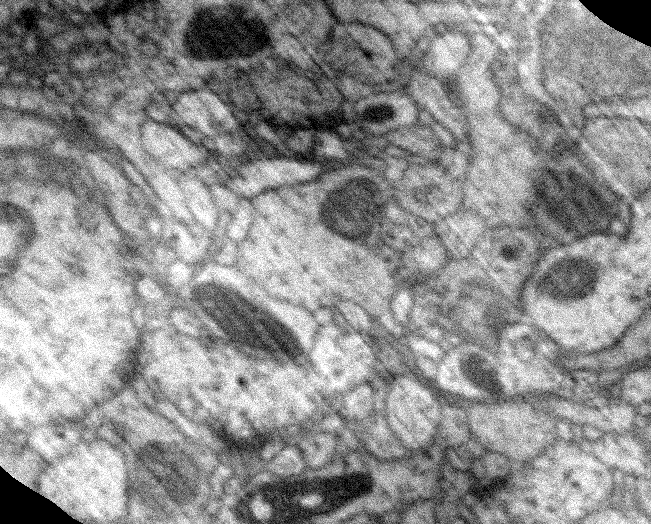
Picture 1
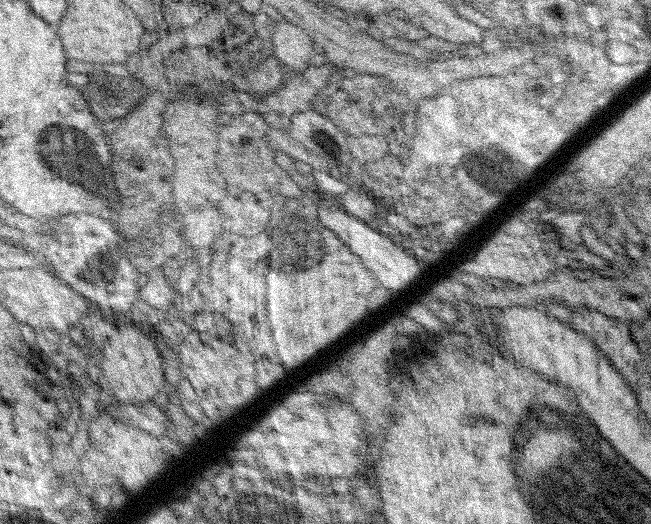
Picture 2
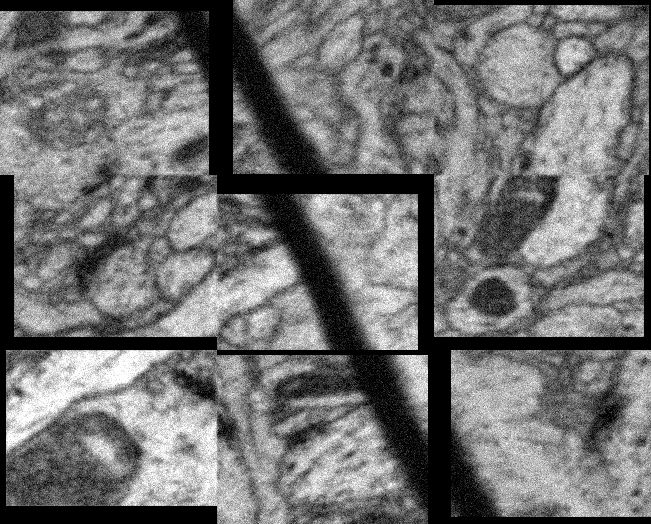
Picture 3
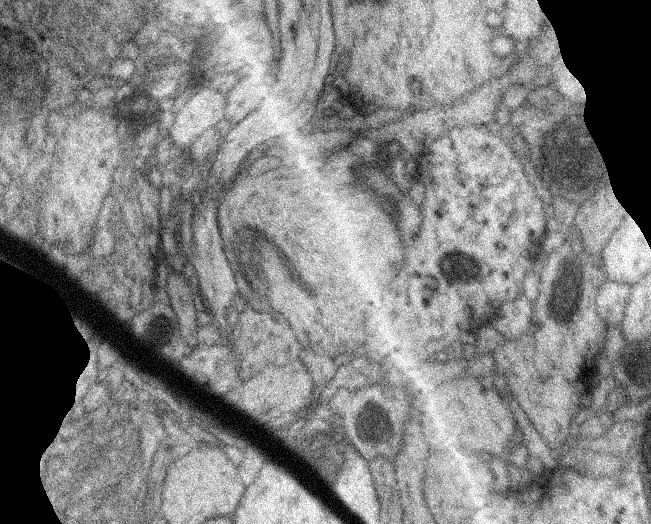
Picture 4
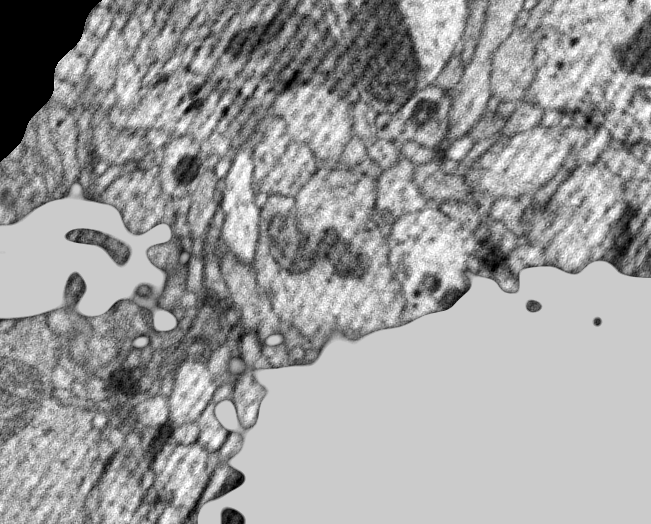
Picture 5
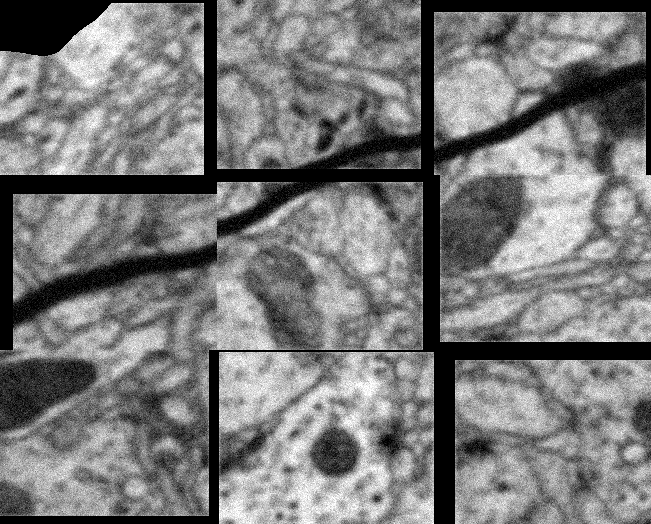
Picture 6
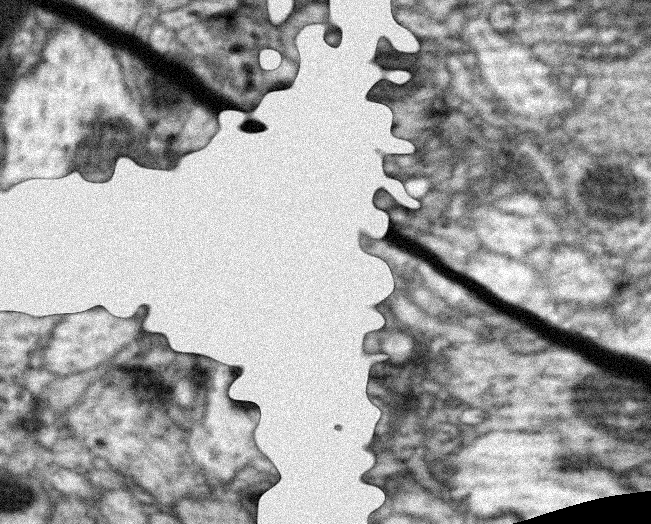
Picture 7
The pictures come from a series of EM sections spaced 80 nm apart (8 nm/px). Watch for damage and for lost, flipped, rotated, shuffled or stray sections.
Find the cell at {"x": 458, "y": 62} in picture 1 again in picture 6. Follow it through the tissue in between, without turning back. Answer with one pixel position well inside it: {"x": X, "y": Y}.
{"x": 293, "y": 31}

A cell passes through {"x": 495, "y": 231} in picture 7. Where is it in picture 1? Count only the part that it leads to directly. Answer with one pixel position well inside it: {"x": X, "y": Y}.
{"x": 212, "y": 115}

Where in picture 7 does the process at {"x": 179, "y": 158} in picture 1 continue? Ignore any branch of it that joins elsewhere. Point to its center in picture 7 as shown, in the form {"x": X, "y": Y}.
{"x": 506, "y": 280}

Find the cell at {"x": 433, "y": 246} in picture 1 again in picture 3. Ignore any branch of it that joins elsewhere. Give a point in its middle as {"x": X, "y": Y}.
{"x": 390, "y": 302}

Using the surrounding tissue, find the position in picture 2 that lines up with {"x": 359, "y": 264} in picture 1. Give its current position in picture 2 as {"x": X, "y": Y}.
{"x": 247, "y": 278}

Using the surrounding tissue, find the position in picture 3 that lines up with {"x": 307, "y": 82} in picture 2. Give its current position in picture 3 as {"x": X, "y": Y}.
{"x": 319, "y": 93}

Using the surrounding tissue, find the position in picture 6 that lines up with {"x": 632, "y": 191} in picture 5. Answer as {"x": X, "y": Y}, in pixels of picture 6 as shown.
{"x": 541, "y": 506}

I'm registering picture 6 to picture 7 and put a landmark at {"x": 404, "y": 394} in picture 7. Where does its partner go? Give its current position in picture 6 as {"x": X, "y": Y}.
{"x": 176, "y": 469}

